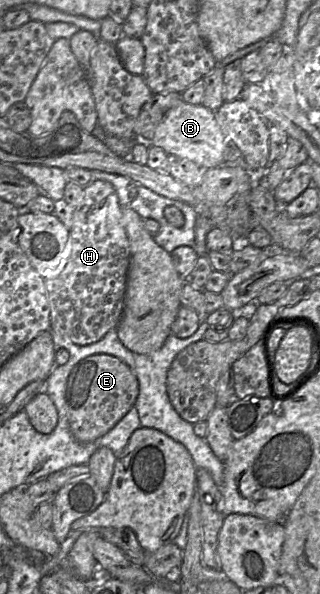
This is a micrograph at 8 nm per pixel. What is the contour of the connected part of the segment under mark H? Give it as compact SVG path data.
M96 180L84 187L84 199L81 207L74 211L63 259L53 271L52 278L44 278L50 308L50 330L75 344L88 345L99 341L110 329L115 329L122 314L128 267L129 241L117 192L110 182Z

